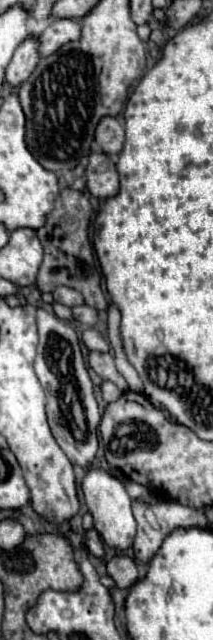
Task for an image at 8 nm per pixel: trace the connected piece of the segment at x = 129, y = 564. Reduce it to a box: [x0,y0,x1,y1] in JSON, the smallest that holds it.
[107,555,139,589]

